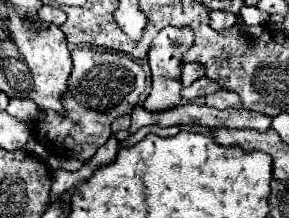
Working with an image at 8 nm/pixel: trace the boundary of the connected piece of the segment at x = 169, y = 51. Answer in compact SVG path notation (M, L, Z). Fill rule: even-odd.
M165 27L153 39L151 49L147 53L147 61L149 61L151 77L153 77L151 93L145 99L145 103L143 103L143 107L147 107L147 111L161 113L161 111L169 111L169 109L173 109L173 107L177 107L181 103L179 71L181 71L181 57L183 57L183 51L187 51L187 47L191 47L191 29L189 31L181 31L177 27Z

